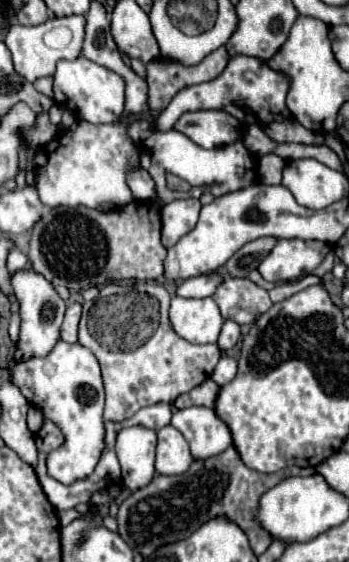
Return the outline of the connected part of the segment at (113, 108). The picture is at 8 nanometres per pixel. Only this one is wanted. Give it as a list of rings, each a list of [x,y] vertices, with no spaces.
[[[86,57],[60,61],[54,73],[54,99],[62,109],[90,123],[112,123],[124,111],[124,79]]]

